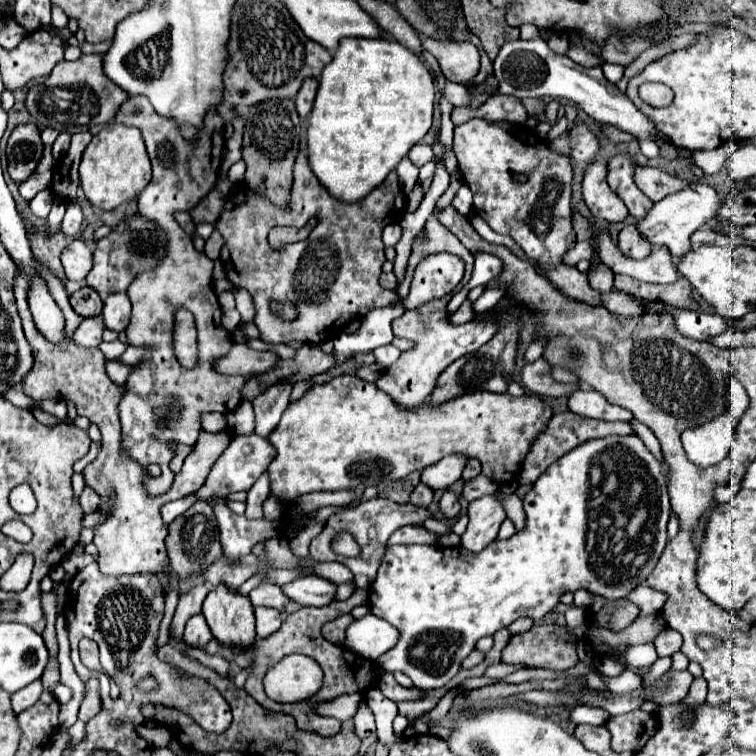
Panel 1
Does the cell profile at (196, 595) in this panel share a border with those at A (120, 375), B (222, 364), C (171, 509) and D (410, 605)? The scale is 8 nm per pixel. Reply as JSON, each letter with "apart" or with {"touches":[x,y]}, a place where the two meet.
{"A":"apart","B":"apart","C":"apart","D":"apart"}

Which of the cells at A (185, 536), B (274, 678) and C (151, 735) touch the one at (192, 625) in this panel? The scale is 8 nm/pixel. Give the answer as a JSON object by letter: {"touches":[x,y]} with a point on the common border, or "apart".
{"A":"apart","B":"apart","C":"apart"}

